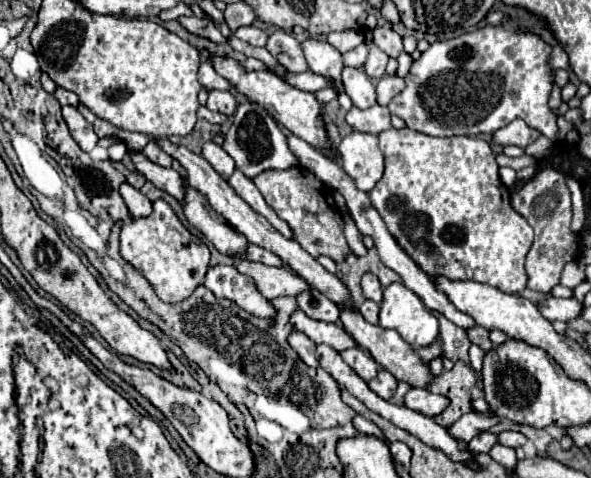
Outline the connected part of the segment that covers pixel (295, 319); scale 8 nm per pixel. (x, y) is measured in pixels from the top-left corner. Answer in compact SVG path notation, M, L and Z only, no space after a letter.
M297 310L291 316L291 324L295 330L303 332L307 338L311 338L315 344L327 344L337 352L343 352L347 348L355 346L355 340L351 334L345 332L345 328L337 324L327 324L327 322L317 322L309 316L305 316L301 310Z

